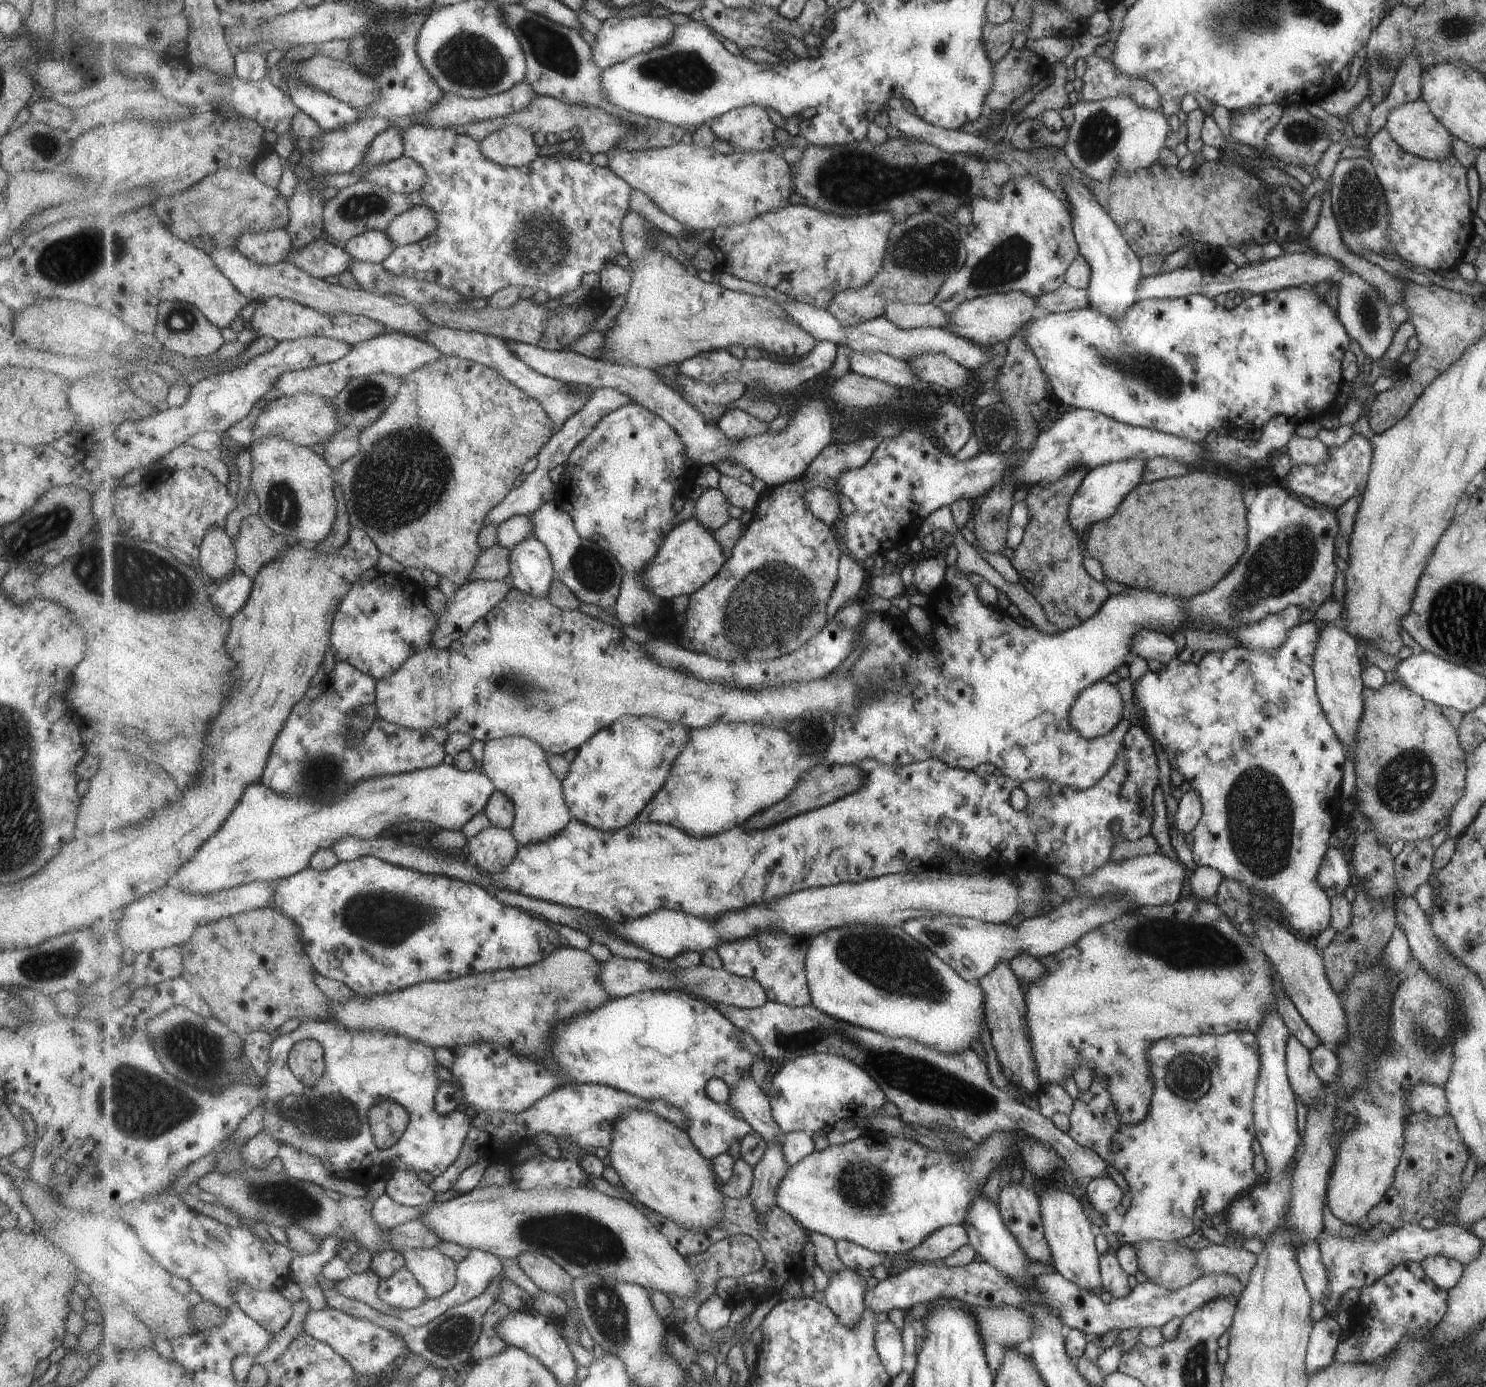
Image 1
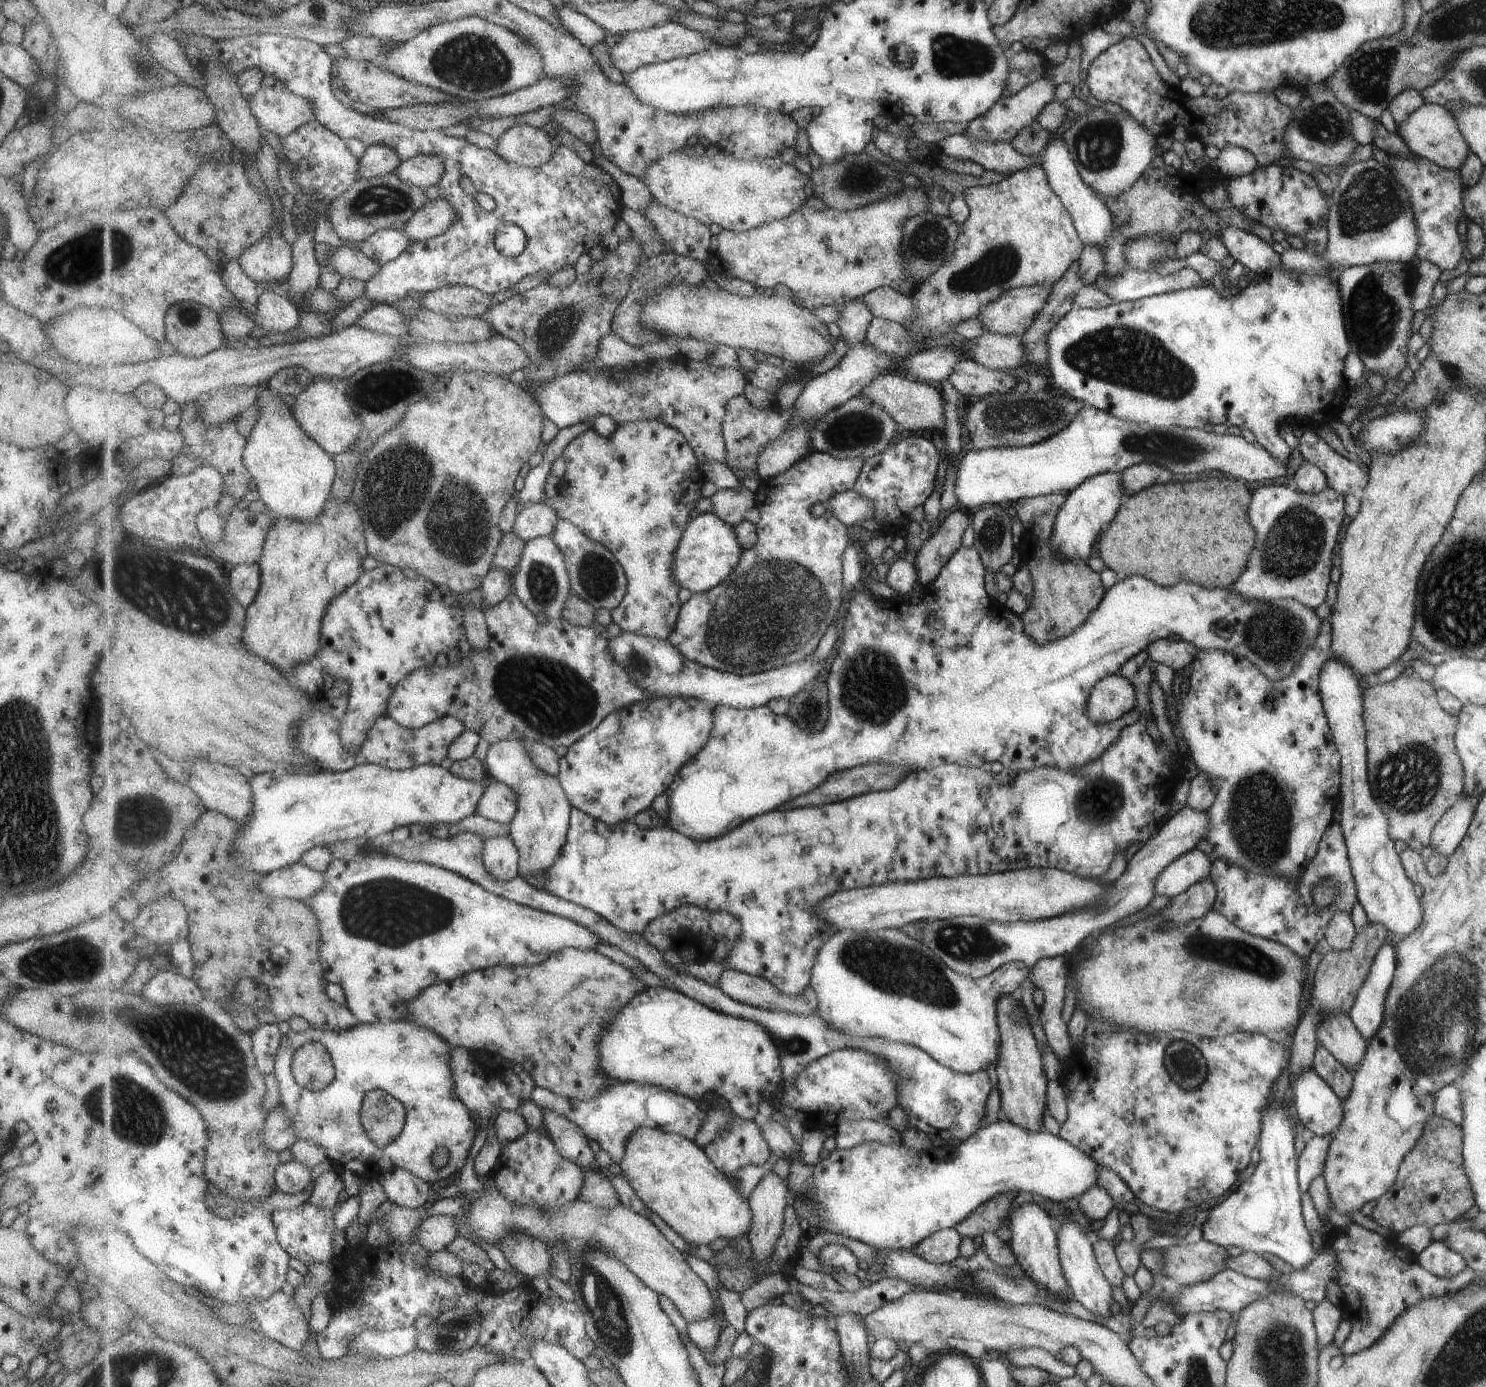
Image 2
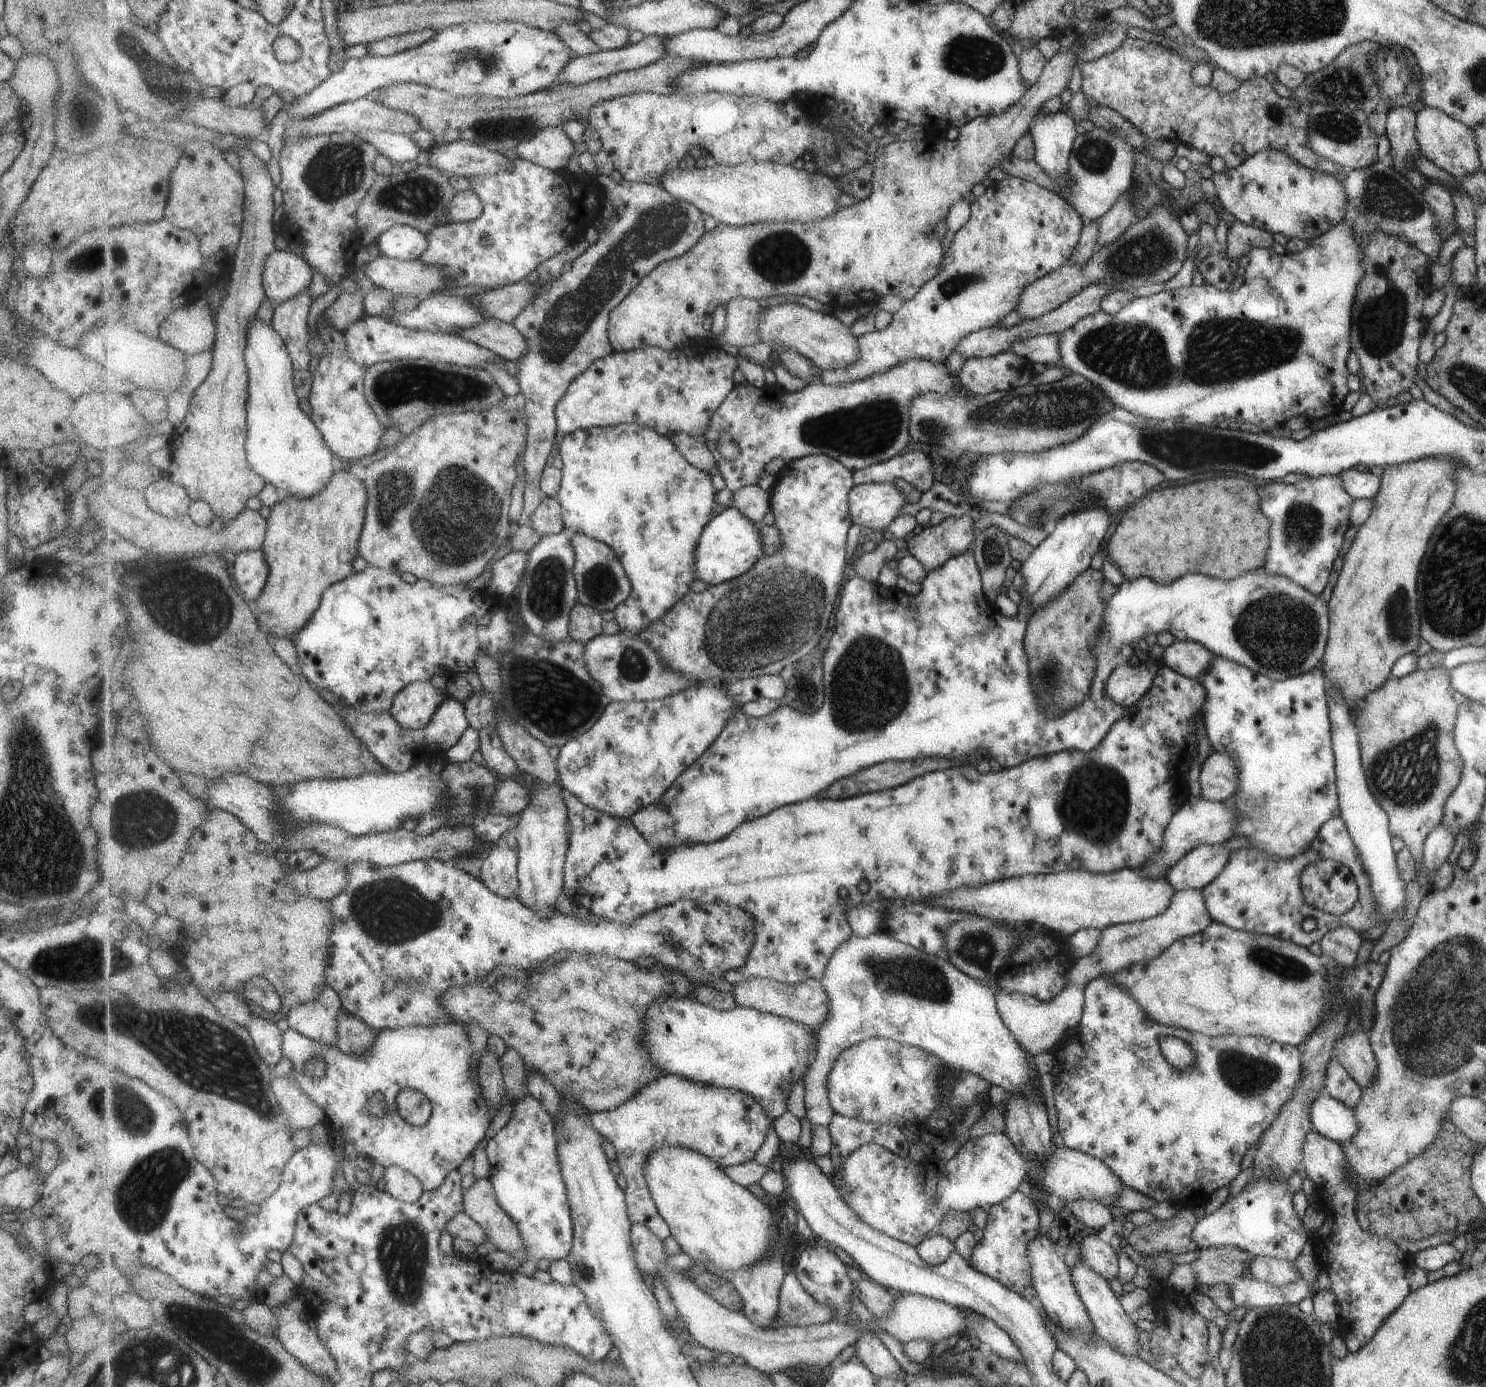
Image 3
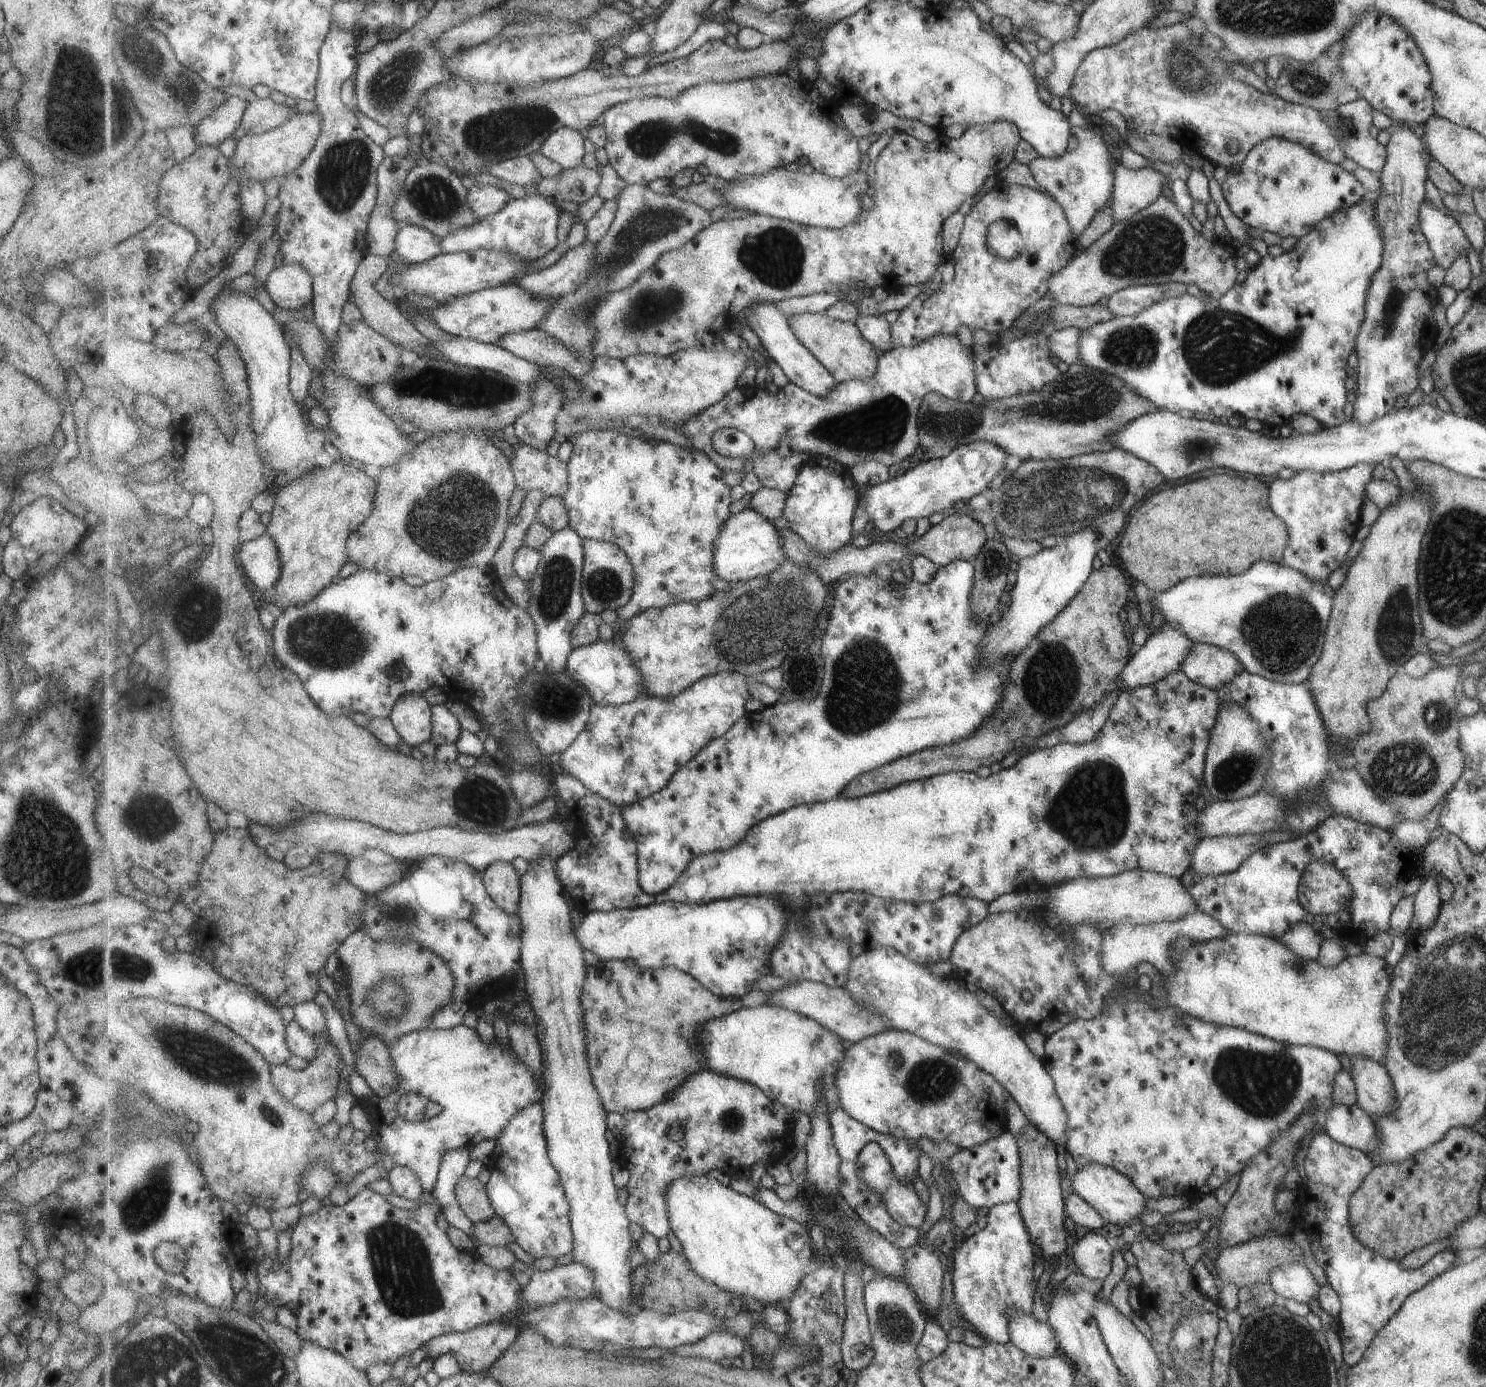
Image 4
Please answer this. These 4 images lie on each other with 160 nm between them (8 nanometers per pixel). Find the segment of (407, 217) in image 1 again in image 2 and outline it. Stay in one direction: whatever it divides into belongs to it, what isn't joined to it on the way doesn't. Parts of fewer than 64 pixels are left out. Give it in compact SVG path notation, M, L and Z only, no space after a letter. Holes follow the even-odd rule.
M439 197L414 214L405 228L411 240L422 241L447 232L458 219L458 210L447 198Z

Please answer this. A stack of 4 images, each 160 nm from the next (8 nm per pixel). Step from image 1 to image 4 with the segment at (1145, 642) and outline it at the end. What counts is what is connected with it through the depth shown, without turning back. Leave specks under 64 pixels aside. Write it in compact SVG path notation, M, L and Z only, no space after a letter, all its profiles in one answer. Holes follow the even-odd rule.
M1195 643L1180 667L1180 671L1195 684L1210 689L1218 689L1229 683L1243 670L1244 666L1233 653L1207 643Z

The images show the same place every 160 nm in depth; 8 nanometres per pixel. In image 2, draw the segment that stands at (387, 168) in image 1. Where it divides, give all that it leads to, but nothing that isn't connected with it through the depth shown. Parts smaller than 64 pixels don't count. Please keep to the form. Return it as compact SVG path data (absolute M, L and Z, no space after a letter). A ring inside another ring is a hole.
M422 154L403 160L397 170L404 181L423 188L439 185L445 173L445 159L438 154Z

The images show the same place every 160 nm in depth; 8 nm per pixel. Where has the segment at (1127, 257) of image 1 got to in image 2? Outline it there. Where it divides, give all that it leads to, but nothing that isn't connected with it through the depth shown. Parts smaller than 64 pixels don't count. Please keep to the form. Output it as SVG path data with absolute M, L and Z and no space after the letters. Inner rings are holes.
M1053 136L1048 140L1036 161L1044 168L1046 179L1050 183L1050 187L1054 193L1062 200L1067 212L1073 217L1073 225L1077 229L1078 237L1085 246L1097 245L1104 254L1104 272L1108 277L1119 274L1125 270L1124 254L1122 251L1123 241L1115 236L1115 228L1113 228L1113 214L1110 209L1096 195L1096 192L1087 186L1082 177L1079 176L1077 165L1074 163L1073 157L1070 155L1070 149L1063 142L1063 136Z

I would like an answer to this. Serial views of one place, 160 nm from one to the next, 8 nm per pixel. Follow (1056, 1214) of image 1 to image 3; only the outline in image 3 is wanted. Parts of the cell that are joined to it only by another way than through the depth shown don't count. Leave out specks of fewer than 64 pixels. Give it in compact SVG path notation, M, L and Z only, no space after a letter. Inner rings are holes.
M1080 1259L1072 1266L1071 1276L1078 1290L1078 1295L1082 1297L1086 1312L1092 1320L1095 1334L1103 1340L1106 1340L1106 1343L1120 1355L1137 1357L1137 1352L1139 1352L1137 1330L1135 1330L1133 1322L1129 1320L1129 1316L1123 1312L1121 1304L1117 1302L1117 1296L1113 1296L1113 1292L1109 1290L1109 1286L1107 1286L1105 1279L1100 1274L1087 1268Z

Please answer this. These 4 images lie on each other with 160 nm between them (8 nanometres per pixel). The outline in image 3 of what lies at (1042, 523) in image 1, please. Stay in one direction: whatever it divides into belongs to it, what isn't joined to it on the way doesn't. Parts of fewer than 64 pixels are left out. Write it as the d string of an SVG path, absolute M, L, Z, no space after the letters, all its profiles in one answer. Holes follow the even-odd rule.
M1086 568L1061 595L1035 611L1035 618L1032 614L1028 616L1027 640L1023 642L1023 648L1027 648L1027 660L1031 660L1029 662L1031 688L1034 689L1034 697L1044 709L1046 717L1062 715L1086 699L1096 668L1096 660L1091 658L1089 648L1091 642L1095 640L1097 630L1101 628L1101 614L1104 614L1107 602L1117 590L1117 586L1109 584L1103 578L1100 570Z

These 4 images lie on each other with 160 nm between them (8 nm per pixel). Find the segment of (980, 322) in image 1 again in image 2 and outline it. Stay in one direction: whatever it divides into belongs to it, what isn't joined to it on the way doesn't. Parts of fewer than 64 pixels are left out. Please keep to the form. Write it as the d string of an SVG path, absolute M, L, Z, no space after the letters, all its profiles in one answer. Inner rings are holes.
M1043 285L1015 287L984 307L975 319L979 319L988 332L1022 335L1047 304L1050 290L1051 286Z

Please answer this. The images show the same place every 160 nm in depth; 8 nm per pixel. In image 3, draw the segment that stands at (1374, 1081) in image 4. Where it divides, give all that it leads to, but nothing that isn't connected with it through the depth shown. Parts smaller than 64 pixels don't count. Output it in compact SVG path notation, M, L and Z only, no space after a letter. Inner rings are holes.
M1355 1030L1351 1036L1343 1035L1334 1047L1335 1060L1341 1063L1347 1074L1359 1088L1370 1087L1376 1078L1376 1060L1367 1034Z

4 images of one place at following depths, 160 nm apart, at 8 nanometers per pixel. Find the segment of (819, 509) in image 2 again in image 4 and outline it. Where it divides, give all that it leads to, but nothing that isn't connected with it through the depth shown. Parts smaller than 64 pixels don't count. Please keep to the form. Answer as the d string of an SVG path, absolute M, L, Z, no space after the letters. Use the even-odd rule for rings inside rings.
M973 441L953 447L947 456L921 461L898 477L887 482L861 490L861 496L868 502L872 522L883 532L901 528L907 519L927 519L930 514L945 508L966 505L969 498L983 493L998 472L1010 468L1013 460L999 445Z

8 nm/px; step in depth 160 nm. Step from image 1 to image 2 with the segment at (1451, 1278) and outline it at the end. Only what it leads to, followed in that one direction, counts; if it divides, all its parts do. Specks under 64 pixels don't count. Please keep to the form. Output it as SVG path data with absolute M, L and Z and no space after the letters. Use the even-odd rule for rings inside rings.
M1432 1240L1415 1258L1421 1268L1438 1277L1453 1276L1466 1267L1461 1255L1450 1251L1441 1241Z

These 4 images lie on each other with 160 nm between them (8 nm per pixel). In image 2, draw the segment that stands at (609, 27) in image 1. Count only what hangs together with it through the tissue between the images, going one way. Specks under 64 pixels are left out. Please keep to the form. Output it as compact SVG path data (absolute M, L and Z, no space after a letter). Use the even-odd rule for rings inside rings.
M676 22L664 24L642 31L631 31L621 35L621 40L609 49L609 56L613 65L623 74L637 71L643 65L662 63L681 57L694 55L696 52L705 51L713 47L721 46L713 41L712 36L697 30L691 30Z

